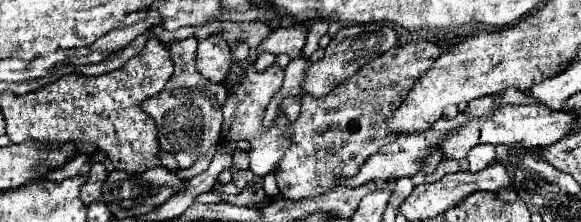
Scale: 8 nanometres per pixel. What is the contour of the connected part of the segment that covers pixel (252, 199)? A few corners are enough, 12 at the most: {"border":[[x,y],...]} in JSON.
{"border":[[251,186],[237,196],[221,194],[221,200],[237,206],[265,202],[261,186]]}

